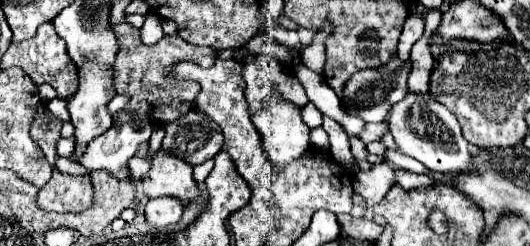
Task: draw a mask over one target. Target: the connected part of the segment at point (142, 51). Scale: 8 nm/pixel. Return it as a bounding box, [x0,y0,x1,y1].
[112,24,216,126]

